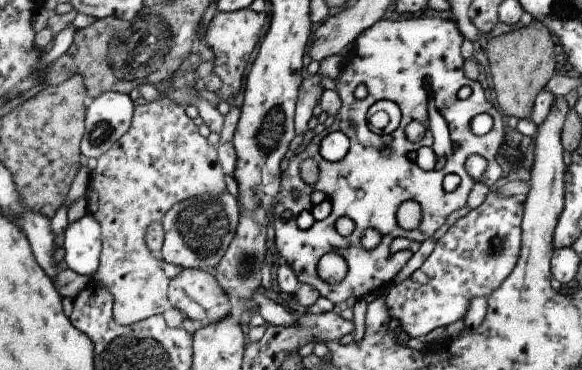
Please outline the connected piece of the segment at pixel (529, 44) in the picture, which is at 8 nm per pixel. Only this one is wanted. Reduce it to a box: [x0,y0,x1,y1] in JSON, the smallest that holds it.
[484,19,561,119]

